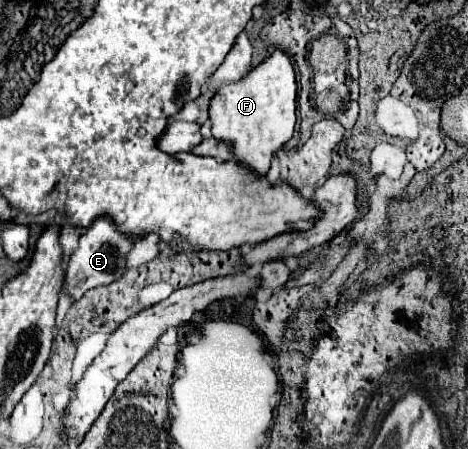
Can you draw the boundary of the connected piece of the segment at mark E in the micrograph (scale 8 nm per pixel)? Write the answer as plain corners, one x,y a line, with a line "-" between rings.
107,217
97,219
97,223
93,223
93,227
89,227
79,237
79,247
67,263
67,275
63,279
61,291
69,289
69,297
73,301
79,301
85,291
113,283
115,279
119,279
125,273
125,257
131,251
131,247
133,247
133,239
129,239
121,231
117,231
113,221
109,221

